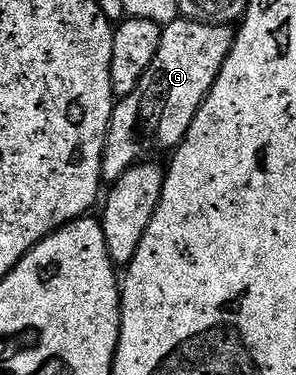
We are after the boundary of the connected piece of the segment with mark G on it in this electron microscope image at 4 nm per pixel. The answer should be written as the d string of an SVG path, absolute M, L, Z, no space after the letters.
M177 19L163 26L154 63L150 63L150 67L142 75L136 90L130 96L117 100L116 109L112 112L102 159L102 175L105 182L116 182L122 175L126 175L126 171L155 158L152 156L163 149L175 150L188 136L190 123L194 123L194 115L198 115L198 111L204 106L204 100L208 98L208 92L214 87L235 44L236 34L232 25L203 25L200 21Z

